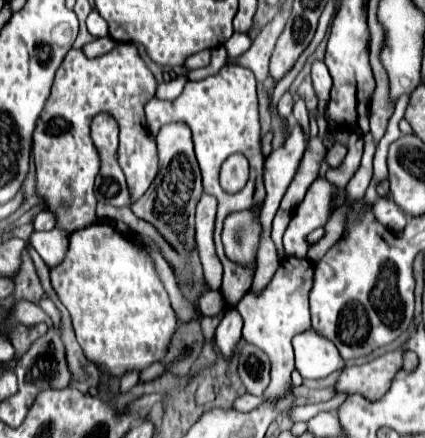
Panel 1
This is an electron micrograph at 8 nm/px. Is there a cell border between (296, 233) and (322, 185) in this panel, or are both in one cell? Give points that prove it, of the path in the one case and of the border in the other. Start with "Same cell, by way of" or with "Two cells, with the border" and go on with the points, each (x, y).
Same cell, by way of (316, 215)

